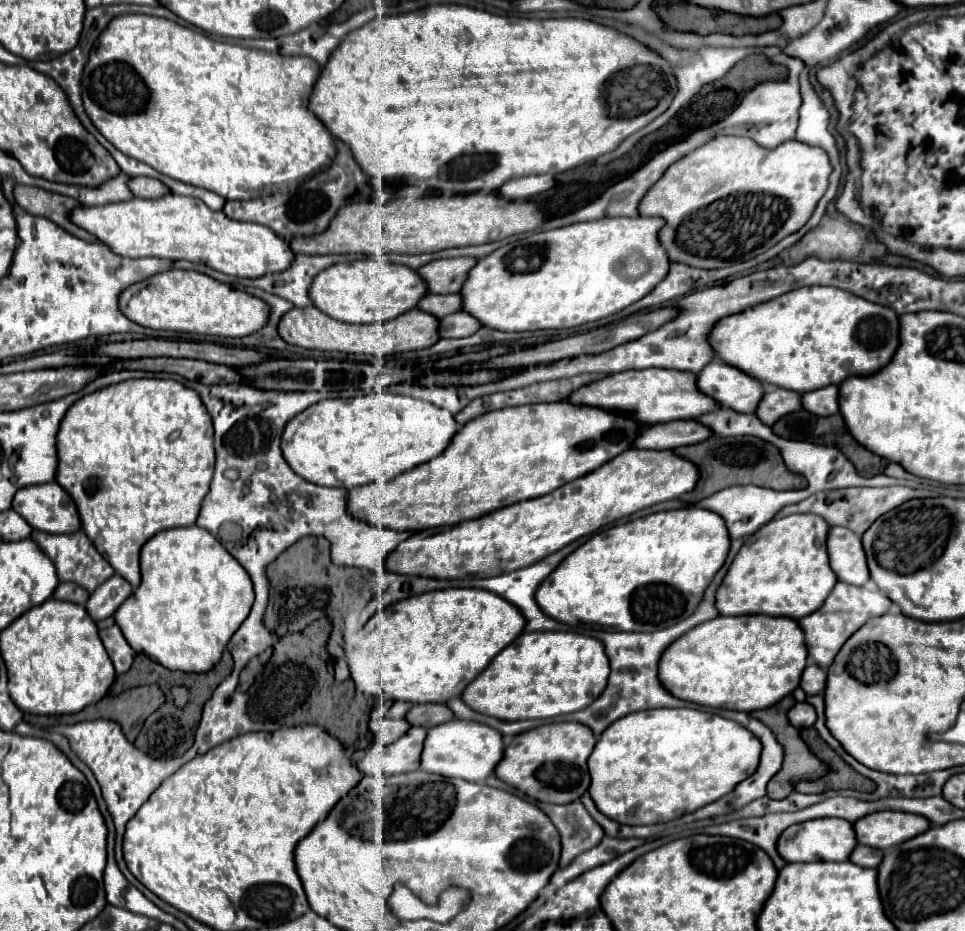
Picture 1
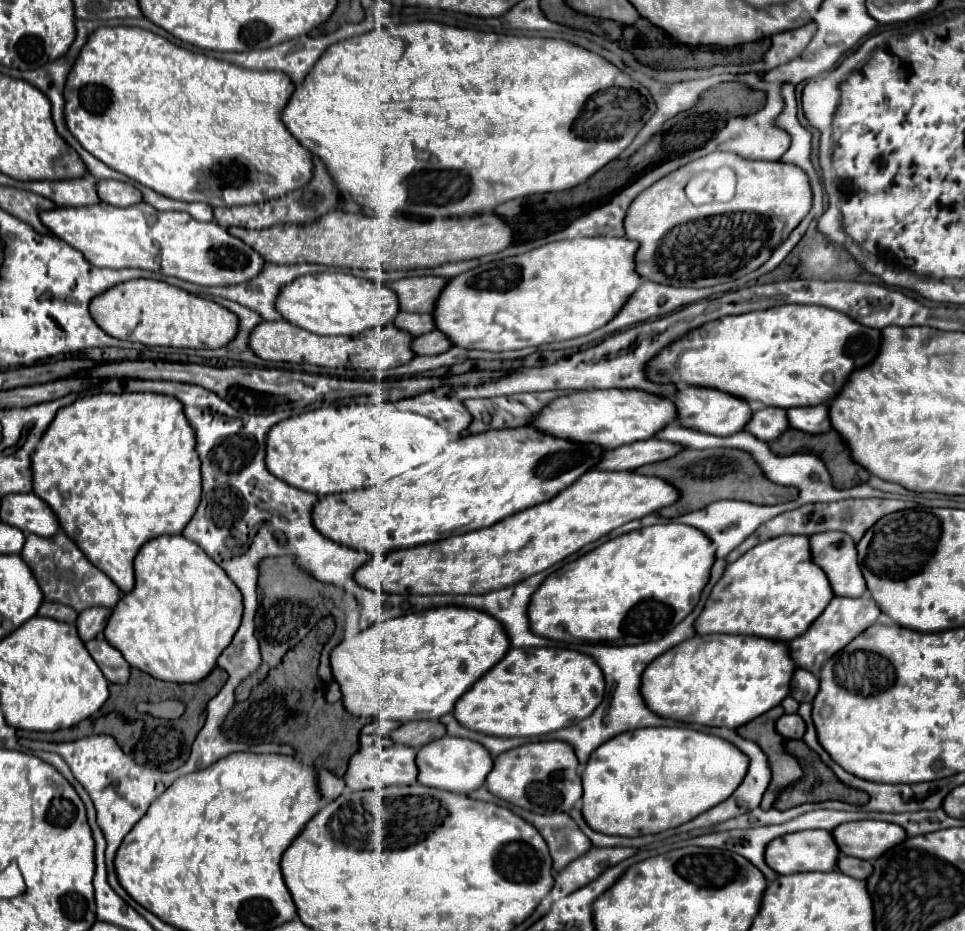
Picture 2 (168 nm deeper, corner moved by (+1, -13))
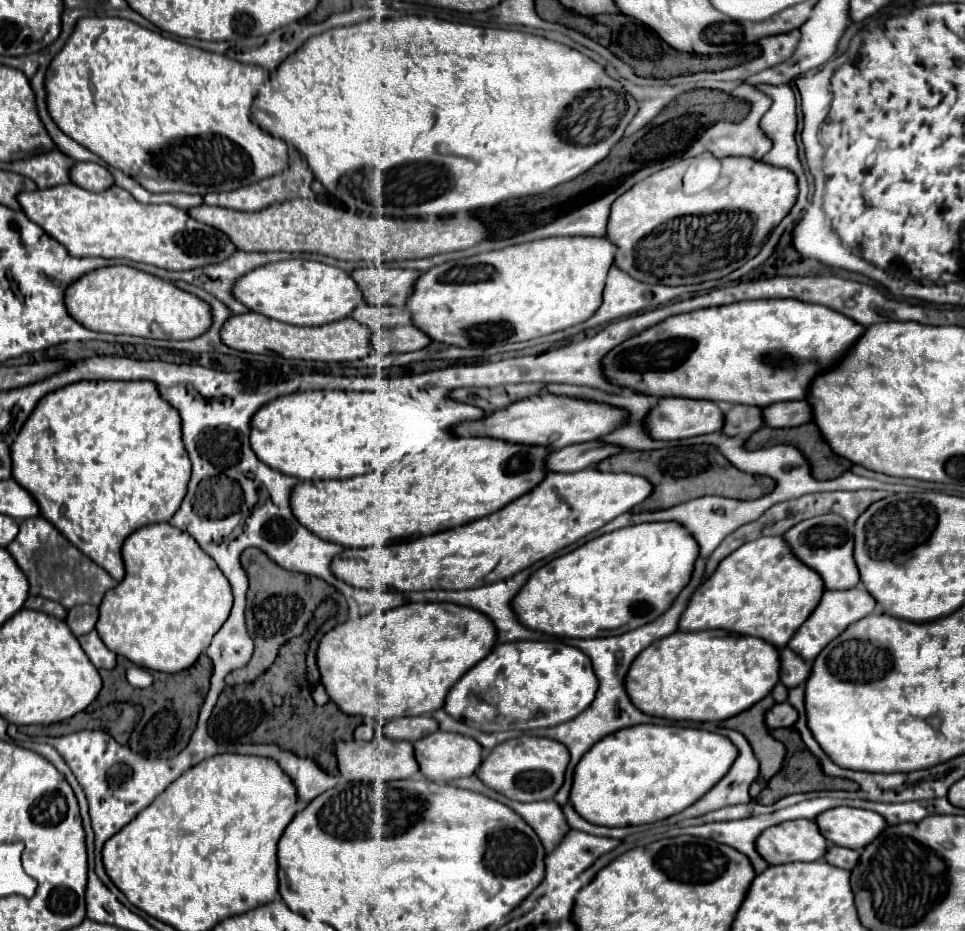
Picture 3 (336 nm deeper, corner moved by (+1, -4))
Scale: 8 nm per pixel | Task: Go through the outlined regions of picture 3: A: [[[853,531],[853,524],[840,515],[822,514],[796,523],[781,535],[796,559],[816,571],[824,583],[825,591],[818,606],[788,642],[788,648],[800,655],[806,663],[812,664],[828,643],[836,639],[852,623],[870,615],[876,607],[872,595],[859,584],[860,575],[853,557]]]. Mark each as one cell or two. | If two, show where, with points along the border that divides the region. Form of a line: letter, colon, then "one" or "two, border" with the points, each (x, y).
A: two, border (859, 585), (845, 589), (825, 590)

